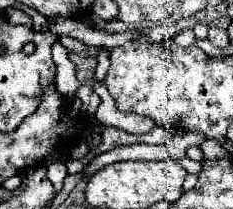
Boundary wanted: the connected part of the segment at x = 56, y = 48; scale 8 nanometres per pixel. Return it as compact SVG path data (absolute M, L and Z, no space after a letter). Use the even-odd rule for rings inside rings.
M57 39L52 46L52 59L56 68L56 88L63 95L72 97L79 87L76 78L76 70L74 63L69 59L69 53Z

